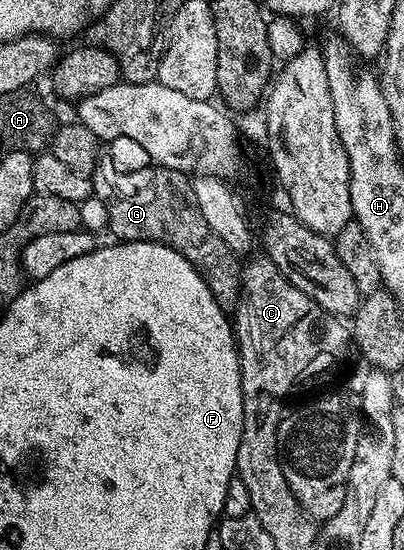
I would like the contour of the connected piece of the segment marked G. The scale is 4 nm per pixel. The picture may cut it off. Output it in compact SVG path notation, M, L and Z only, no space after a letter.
M104 157L99 158L97 160L97 166L94 168L94 172L92 174L92 178L94 181L94 195L98 196L102 199L104 205L107 206L108 209L108 217L110 218L109 224L109 234L114 234L113 238L118 241L125 241L128 243L162 243L165 247L170 247L176 253L180 253L190 264L193 265L194 268L198 270L202 275L202 280L206 282L208 285L208 289L212 294L214 294L214 299L218 304L222 306L224 309L230 309L237 304L238 296L240 294L240 263L237 263L235 252L230 251L228 249L228 245L224 245L224 241L220 241L220 237L216 237L216 233L212 233L212 229L208 229L208 221L204 221L204 217L200 213L200 209L198 206L194 205L190 207L190 211L186 208L186 203L182 199L177 199L176 196L170 195L174 191L174 187L172 184L166 180L167 172L162 169L155 170L155 175L153 175L150 171L134 171L131 175L125 175L122 171L117 171L116 168L113 167L112 164L109 163L108 160L104 159Z

